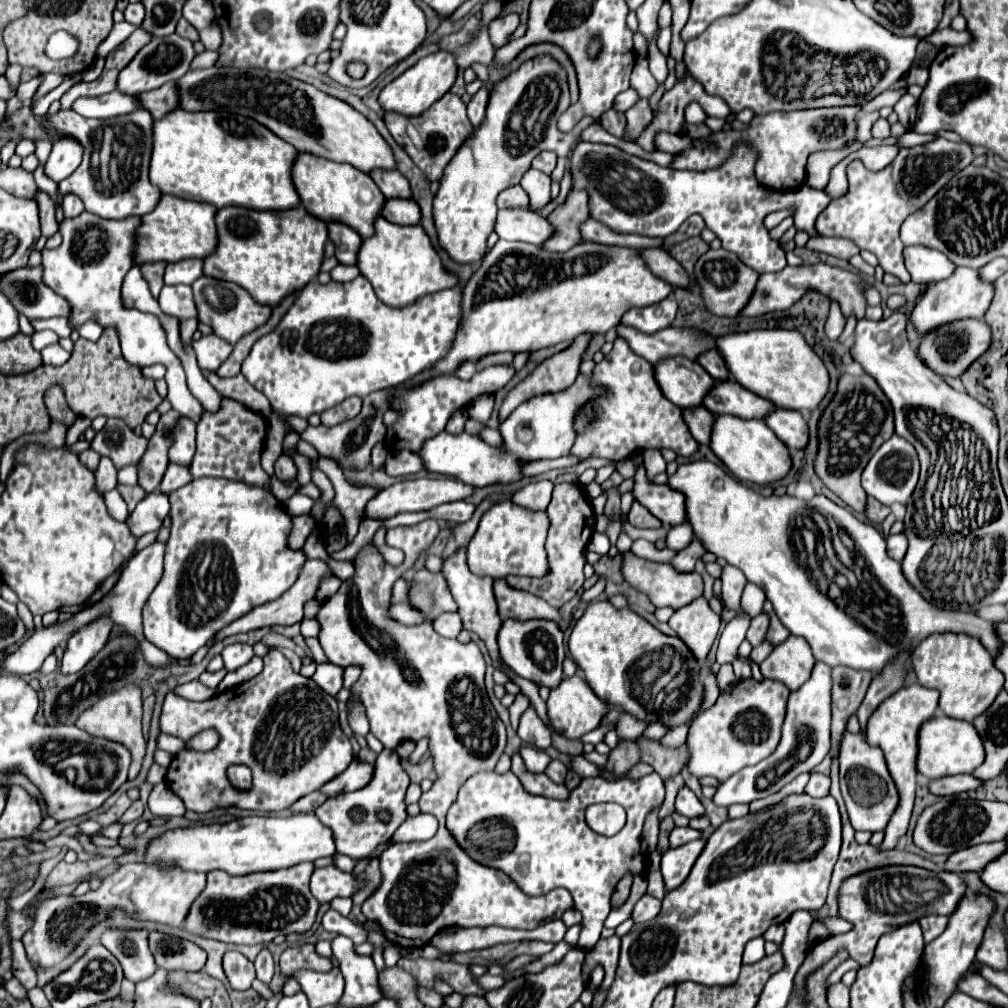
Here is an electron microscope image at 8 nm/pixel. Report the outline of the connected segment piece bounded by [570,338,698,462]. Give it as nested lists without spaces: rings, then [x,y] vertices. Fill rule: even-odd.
[[[616,338],[612,352],[606,354],[600,364],[596,364],[592,372],[592,382],[604,384],[608,388],[608,394],[594,398],[578,412],[578,438],[572,446],[572,456],[578,456],[582,460],[590,456],[600,456],[618,462],[630,458],[634,452],[648,448],[668,448],[674,450],[678,456],[692,456],[694,452],[698,452],[698,442],[692,438],[688,424],[684,422],[682,408],[672,404],[662,394],[654,378],[654,366],[632,352],[624,338]]]

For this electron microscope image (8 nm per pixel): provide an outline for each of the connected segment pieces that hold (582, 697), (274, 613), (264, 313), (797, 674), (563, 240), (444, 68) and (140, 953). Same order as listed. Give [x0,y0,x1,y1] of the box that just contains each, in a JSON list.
[[546,674,608,740],[218,558,332,640],[192,276,272,344],[760,634,814,690],[544,192,588,252],[378,50,456,116],[102,930,156,984]]

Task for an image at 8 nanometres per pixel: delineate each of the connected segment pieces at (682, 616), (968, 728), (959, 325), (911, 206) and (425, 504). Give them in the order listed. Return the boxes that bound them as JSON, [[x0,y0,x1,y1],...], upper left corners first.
[[670,596,720,660],[918,714,984,778],[918,320,990,376],[816,138,974,282],[364,478,472,518]]

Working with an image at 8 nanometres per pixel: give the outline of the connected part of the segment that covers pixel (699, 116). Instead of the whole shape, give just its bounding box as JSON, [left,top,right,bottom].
[685,102,707,124]

